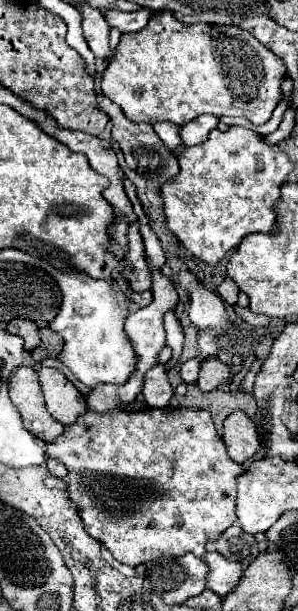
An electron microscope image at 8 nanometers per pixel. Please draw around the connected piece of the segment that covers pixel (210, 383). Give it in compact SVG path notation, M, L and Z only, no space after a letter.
M211 357L211 359L201 361L201 373L197 379L197 387L201 391L213 391L229 381L231 381L231 373L229 373L227 365L223 365L219 359Z

